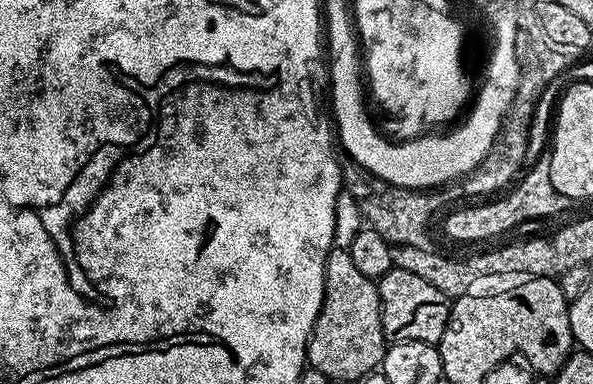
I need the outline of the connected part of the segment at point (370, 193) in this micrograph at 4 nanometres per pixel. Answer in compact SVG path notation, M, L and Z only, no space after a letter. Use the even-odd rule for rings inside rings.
M540 28L524 32L521 35L521 40L522 43L527 43L527 52L519 50L515 53L519 63L519 85L513 94L513 102L509 102L509 110L505 110L501 126L497 130L495 140L491 143L491 149L487 151L483 161L466 178L452 183L446 190L427 191L417 188L402 188L373 174L355 160L350 158L339 160L339 179L342 191L353 194L366 227L381 234L381 238L385 238L388 244L428 247L427 223L430 222L431 215L442 204L447 204L450 200L459 200L462 196L483 198L487 196L486 192L498 193L498 188L506 189L524 171L530 126L534 120L538 103L541 102L542 96L546 94L547 90L555 84L554 80L563 71L563 74L566 73L576 63L577 56L574 52L564 50L560 44L555 44L554 40L550 40Z

